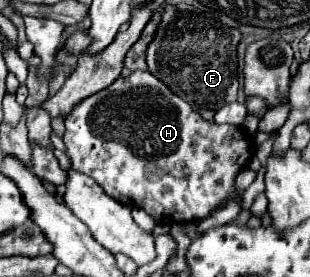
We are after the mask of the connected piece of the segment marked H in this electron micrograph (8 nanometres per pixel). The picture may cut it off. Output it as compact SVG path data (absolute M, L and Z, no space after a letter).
M135 70L131 72L129 76L121 76L117 78L117 82L113 82L111 86L107 86L105 90L85 98L81 102L81 106L75 106L73 114L69 118L65 118L65 136L63 136L63 142L65 142L65 148L67 148L67 156L71 158L71 164L75 170L91 176L111 198L115 198L117 202L121 204L127 204L131 208L141 208L145 210L157 224L185 224L185 222L197 222L197 220L203 220L203 218L209 218L213 214L213 210L221 208L223 204L227 204L227 200L231 198L241 198L241 194L237 192L237 186L235 186L235 178L237 174L249 166L251 158L255 156L255 140L251 134L245 132L245 128L241 126L231 126L231 124L215 124L215 122L207 122L199 112L195 112L185 100L181 100L177 94L173 94L161 80L157 80L151 72L147 70Z

